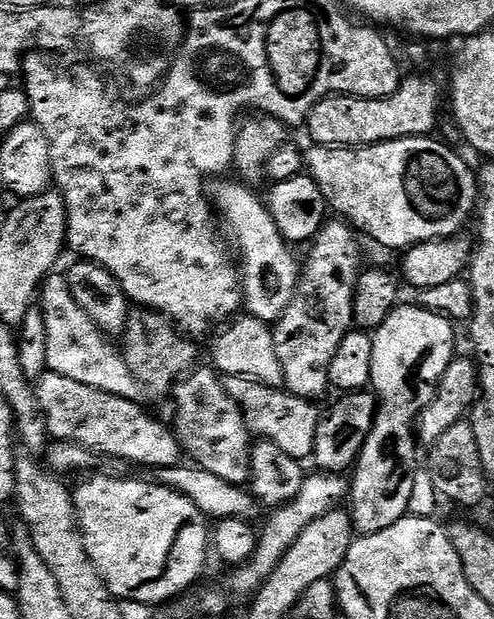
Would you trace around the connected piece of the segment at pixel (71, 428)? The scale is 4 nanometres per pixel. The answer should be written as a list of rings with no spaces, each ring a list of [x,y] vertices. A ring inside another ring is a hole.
[[[52,373],[36,380],[35,386],[39,405],[43,405],[43,417],[47,417],[47,429],[54,440],[78,443],[92,451],[94,456],[110,455],[113,459],[126,459],[141,467],[182,466],[183,452],[176,434],[166,424],[165,428],[155,416],[148,415],[140,407],[140,402]]]

